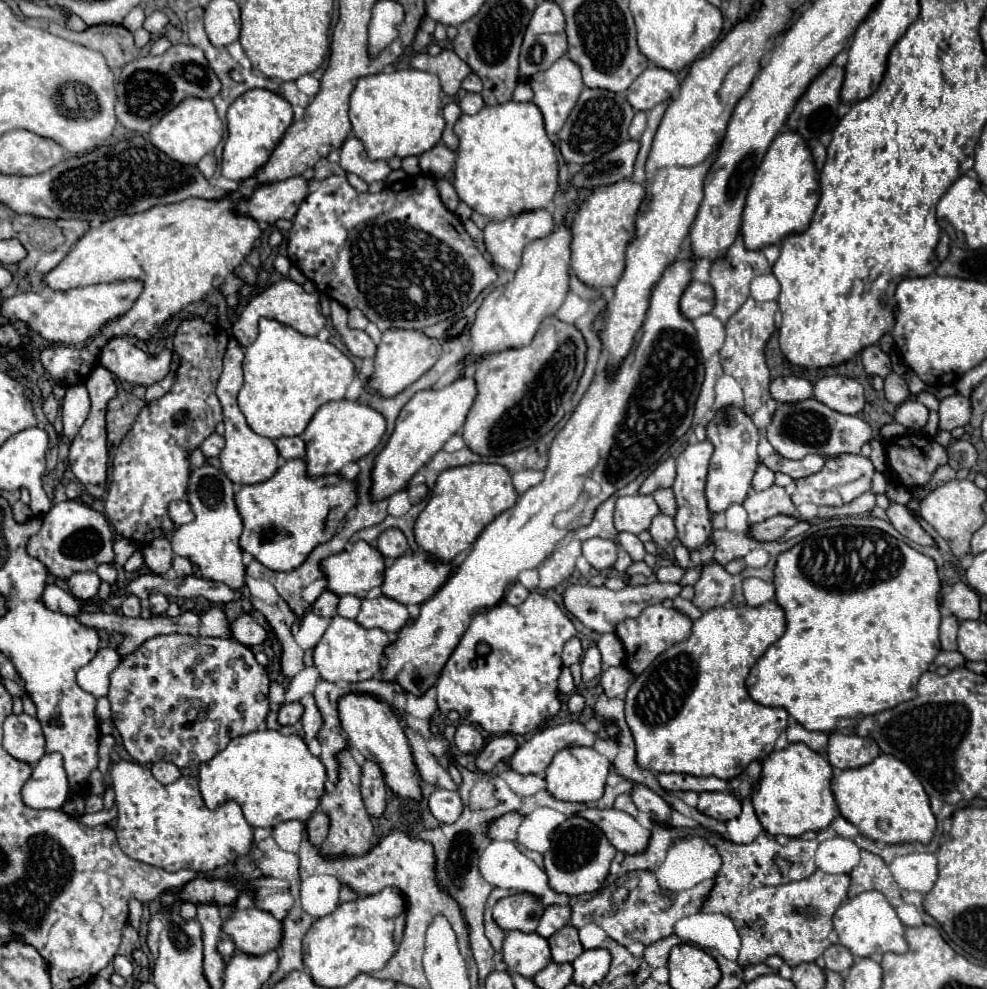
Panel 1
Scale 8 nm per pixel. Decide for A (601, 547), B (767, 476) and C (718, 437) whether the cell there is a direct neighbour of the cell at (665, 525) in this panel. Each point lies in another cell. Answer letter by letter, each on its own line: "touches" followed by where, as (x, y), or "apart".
A: apart
B: apart
C: apart

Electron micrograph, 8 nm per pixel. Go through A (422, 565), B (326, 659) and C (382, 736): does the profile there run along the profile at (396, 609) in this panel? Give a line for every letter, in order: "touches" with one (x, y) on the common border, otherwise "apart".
A: touches (394, 599)
B: touches (370, 628)
C: apart

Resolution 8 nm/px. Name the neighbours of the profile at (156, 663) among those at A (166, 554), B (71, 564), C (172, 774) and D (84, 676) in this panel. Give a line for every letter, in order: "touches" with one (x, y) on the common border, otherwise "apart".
A: apart
B: apart
C: touches (168, 762)
D: touches (109, 676)

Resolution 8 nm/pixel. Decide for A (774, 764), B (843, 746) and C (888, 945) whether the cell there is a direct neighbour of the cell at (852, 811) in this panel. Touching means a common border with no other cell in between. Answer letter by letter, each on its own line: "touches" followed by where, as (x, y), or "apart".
A: touches (833, 794)
B: touches (859, 766)
C: apart

